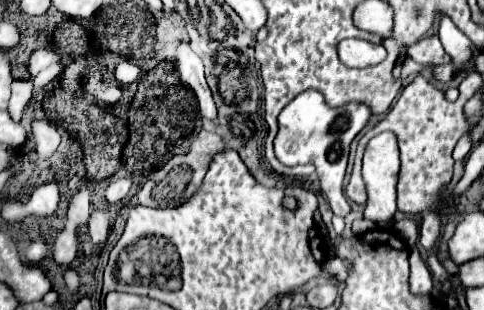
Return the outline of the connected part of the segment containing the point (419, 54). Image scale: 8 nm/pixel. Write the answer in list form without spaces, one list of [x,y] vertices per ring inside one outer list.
[[[421,38],[415,46],[411,46],[407,50],[407,56],[419,64],[431,64],[431,66],[441,66],[441,64],[451,62],[451,58],[443,50],[439,38]]]

